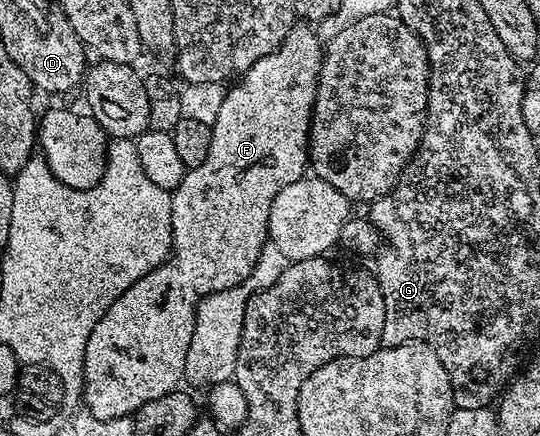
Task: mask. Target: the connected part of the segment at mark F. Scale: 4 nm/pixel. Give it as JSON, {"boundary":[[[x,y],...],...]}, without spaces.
{"boundary":[[[297,23],[292,26],[290,35],[270,55],[266,55],[254,63],[242,76],[227,90],[225,98],[222,99],[222,107],[218,107],[216,121],[211,125],[212,142],[210,143],[209,154],[206,161],[200,167],[187,170],[181,183],[170,193],[172,199],[172,252],[164,264],[159,265],[154,271],[150,271],[138,279],[94,323],[94,331],[90,331],[90,339],[86,343],[86,355],[84,356],[84,395],[82,405],[88,413],[99,420],[118,420],[120,418],[131,418],[146,403],[154,399],[162,399],[162,395],[175,393],[181,388],[184,381],[184,364],[186,363],[186,351],[190,351],[190,339],[193,331],[196,330],[196,307],[201,297],[210,293],[221,293],[223,289],[233,289],[236,285],[243,283],[254,271],[254,267],[260,258],[262,247],[268,240],[267,216],[270,213],[270,205],[278,191],[282,191],[284,185],[294,185],[295,181],[305,176],[309,168],[308,159],[308,128],[312,126],[312,104],[316,98],[316,77],[320,74],[322,59],[324,58],[324,45],[316,38],[314,28],[308,23]]]}

